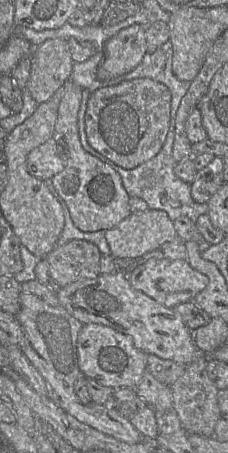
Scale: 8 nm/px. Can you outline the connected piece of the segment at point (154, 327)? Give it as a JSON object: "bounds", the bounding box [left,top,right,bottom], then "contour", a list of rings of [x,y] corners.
{"bounds":[57,271,199,366],"contour":[[[122,271],[100,273],[95,278],[72,282],[57,291],[60,305],[83,324],[98,323],[130,335],[137,348],[188,366],[199,355],[193,332],[175,308],[166,307],[142,291],[136,290]]]}

